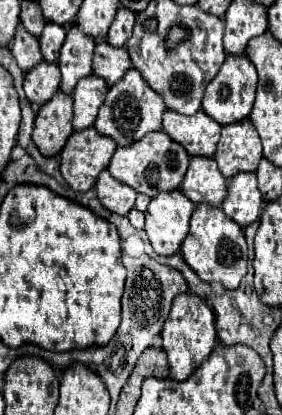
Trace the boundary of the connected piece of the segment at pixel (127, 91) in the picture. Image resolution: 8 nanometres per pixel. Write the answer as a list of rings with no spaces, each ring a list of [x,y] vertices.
[[[131,68],[117,84],[113,84],[107,92],[103,106],[99,108],[99,116],[95,120],[95,130],[101,136],[111,138],[117,146],[129,146],[141,140],[149,132],[161,130],[161,116],[165,112],[165,102],[161,94],[157,94],[149,84],[141,78],[141,74]]]

